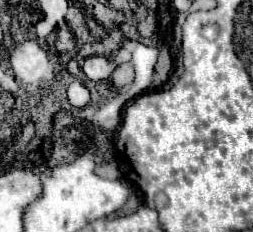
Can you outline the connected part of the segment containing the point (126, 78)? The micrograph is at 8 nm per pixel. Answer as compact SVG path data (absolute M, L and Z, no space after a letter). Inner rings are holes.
M131 63L119 65L119 67L113 71L113 75L111 75L111 83L113 83L115 87L125 87L125 85L129 85L131 81L133 81L133 67L131 67Z

